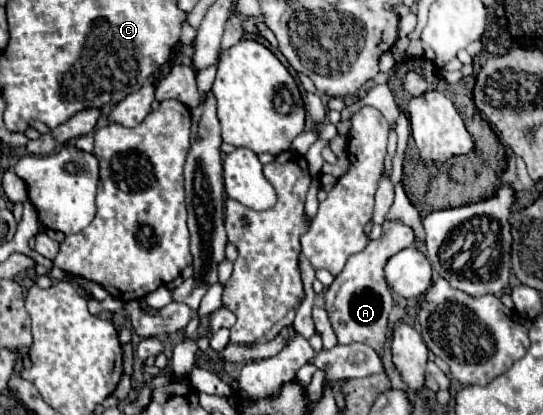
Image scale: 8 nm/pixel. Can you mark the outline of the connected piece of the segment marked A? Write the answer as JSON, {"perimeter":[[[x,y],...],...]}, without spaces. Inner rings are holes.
{"perimeter":[[[385,220],[381,238],[371,240],[361,252],[353,254],[347,260],[343,272],[335,278],[335,282],[325,292],[325,302],[327,302],[325,308],[333,322],[333,330],[337,334],[339,344],[363,342],[381,354],[383,344],[387,340],[387,316],[393,308],[393,298],[385,282],[383,268],[393,254],[413,244],[415,244],[415,232],[411,226],[403,224],[401,220]]]}

